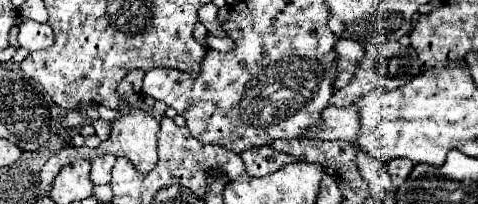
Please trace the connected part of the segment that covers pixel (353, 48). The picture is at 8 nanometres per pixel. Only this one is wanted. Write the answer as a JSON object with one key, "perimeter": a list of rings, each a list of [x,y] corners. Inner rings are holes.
{"perimeter":[[[339,38],[335,44],[335,54],[337,54],[337,78],[333,86],[343,88],[349,84],[357,62],[363,58],[363,46],[355,40]]]}

